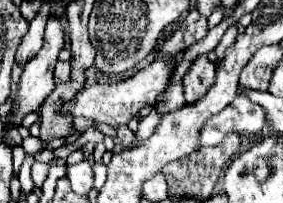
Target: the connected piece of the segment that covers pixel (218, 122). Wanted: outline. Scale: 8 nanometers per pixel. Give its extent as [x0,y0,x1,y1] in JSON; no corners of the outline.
[199,94,267,148]

